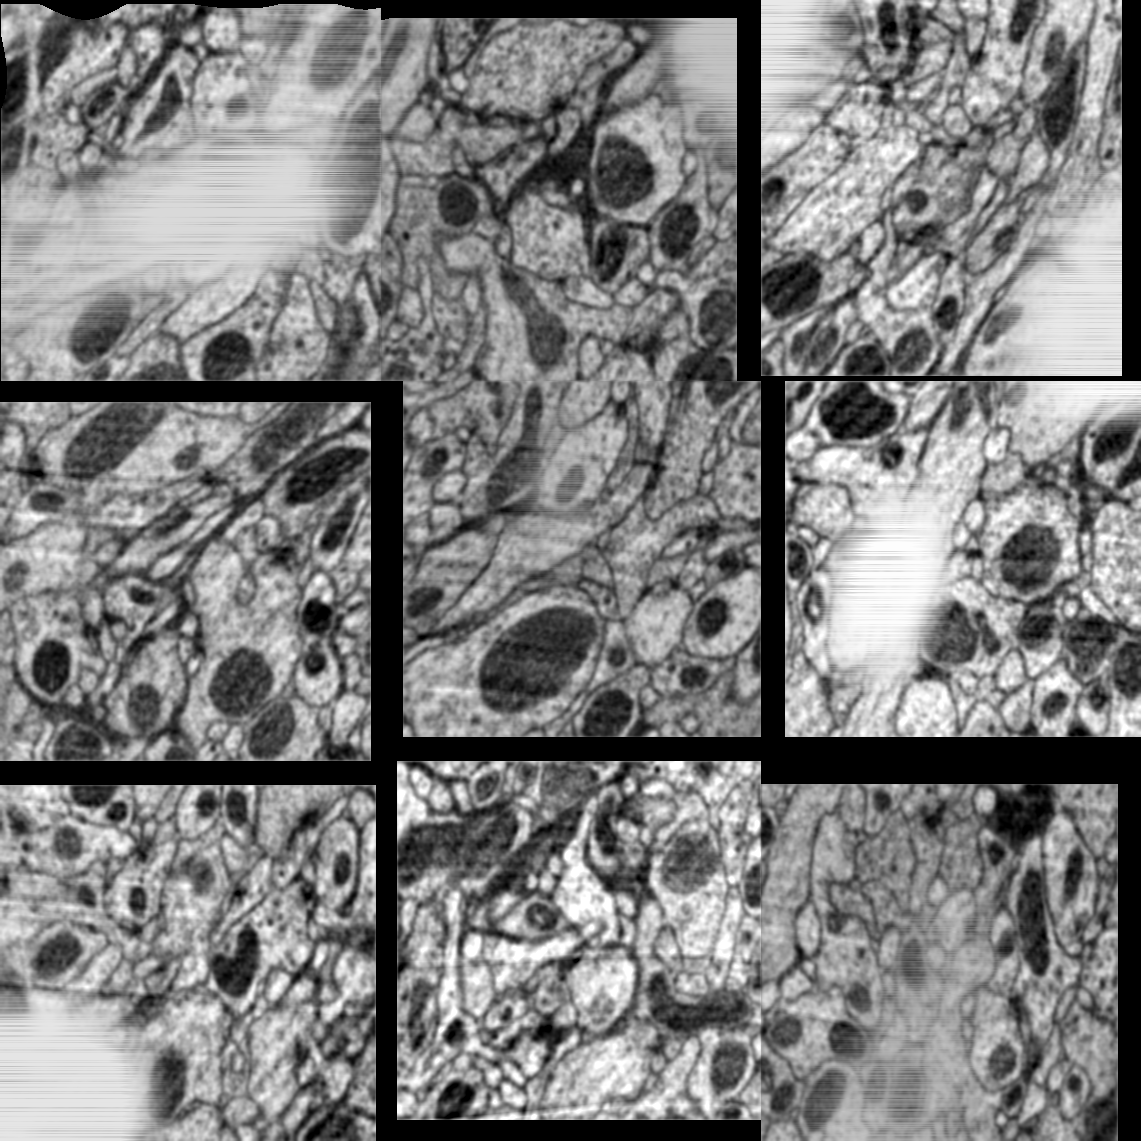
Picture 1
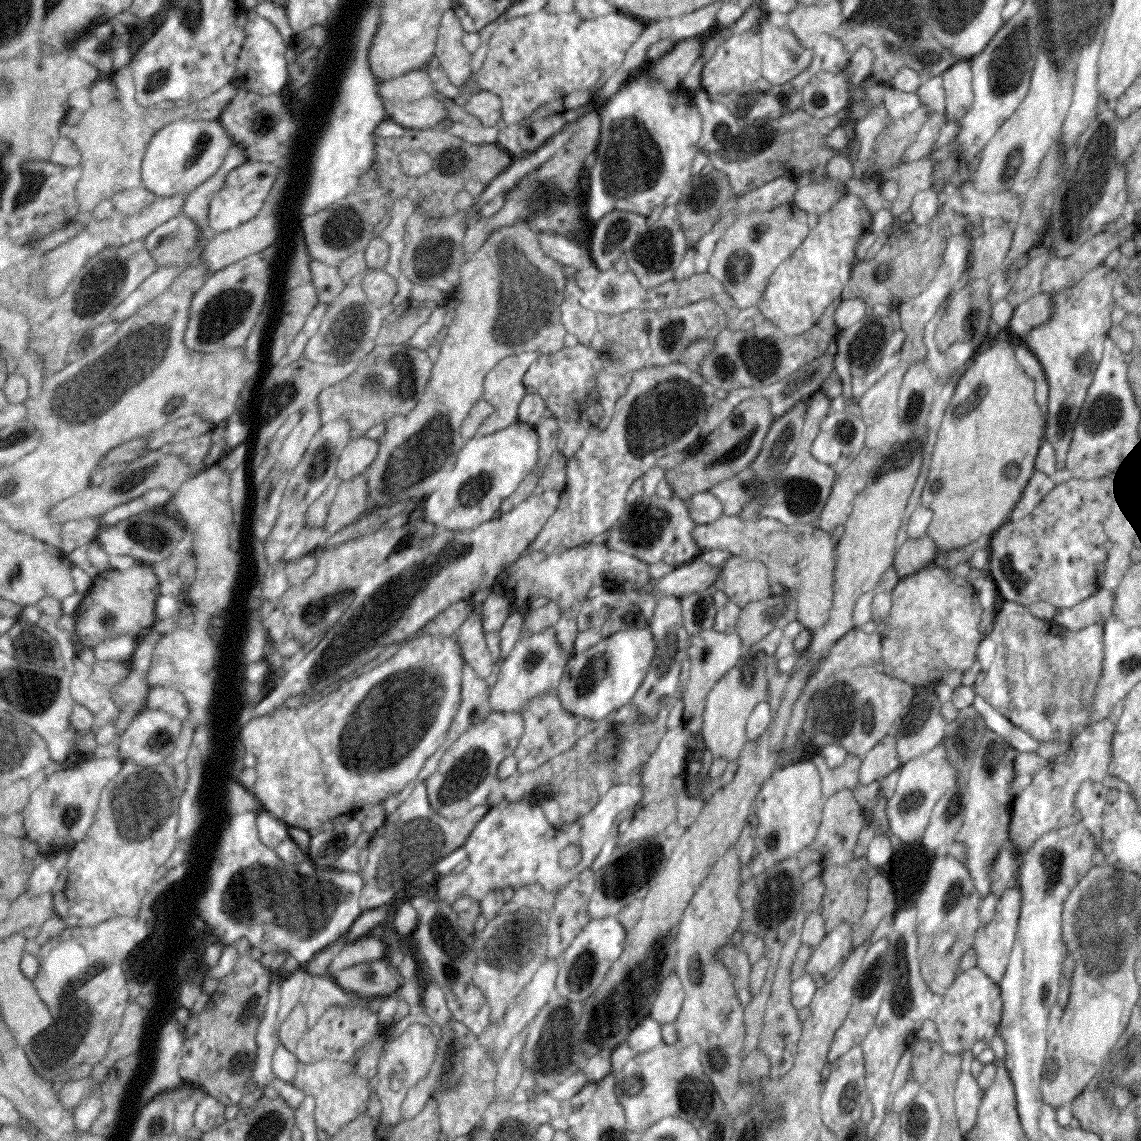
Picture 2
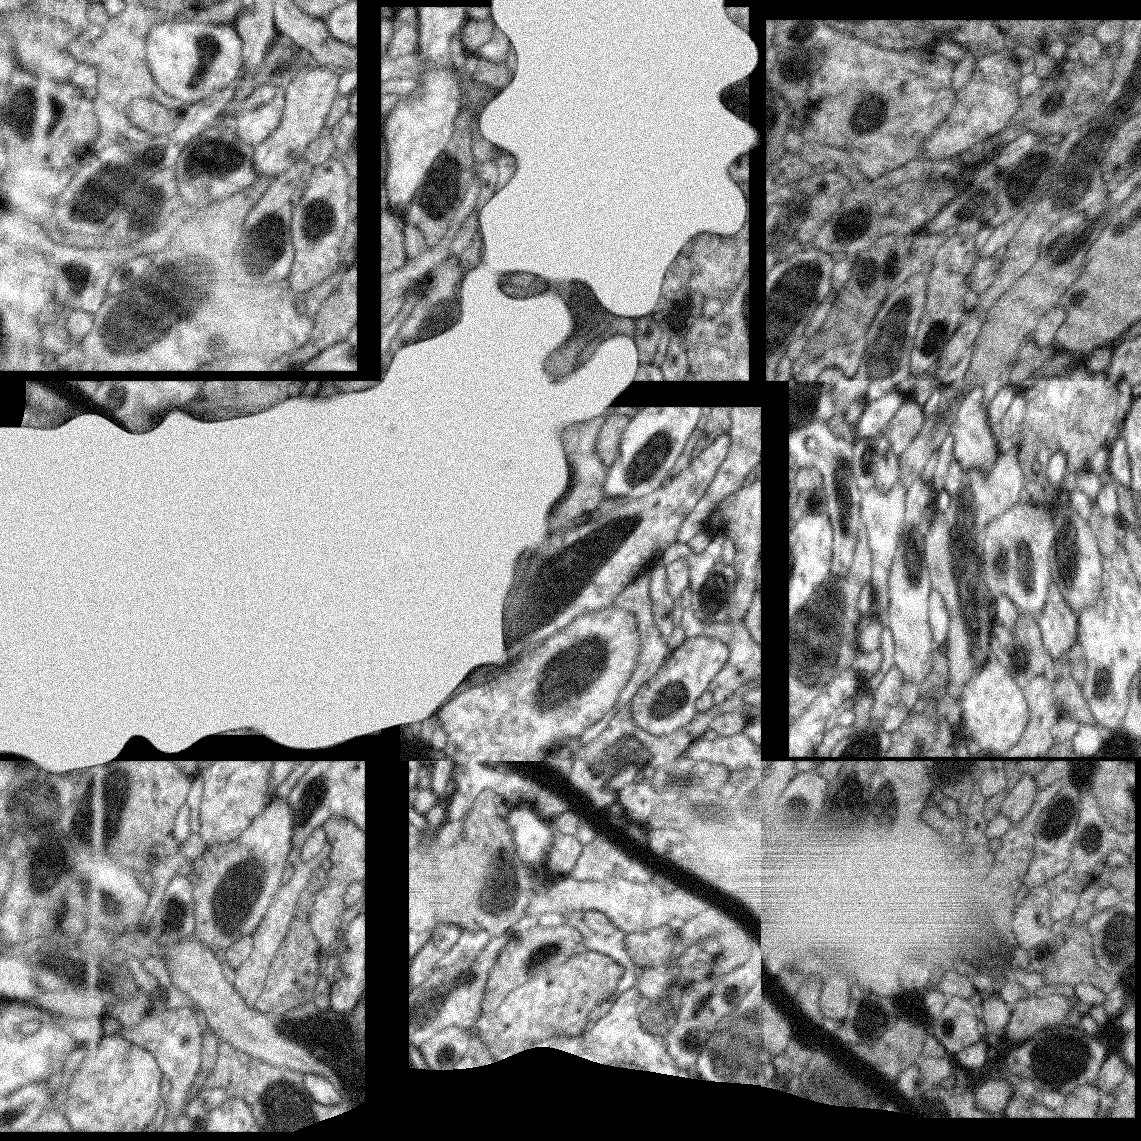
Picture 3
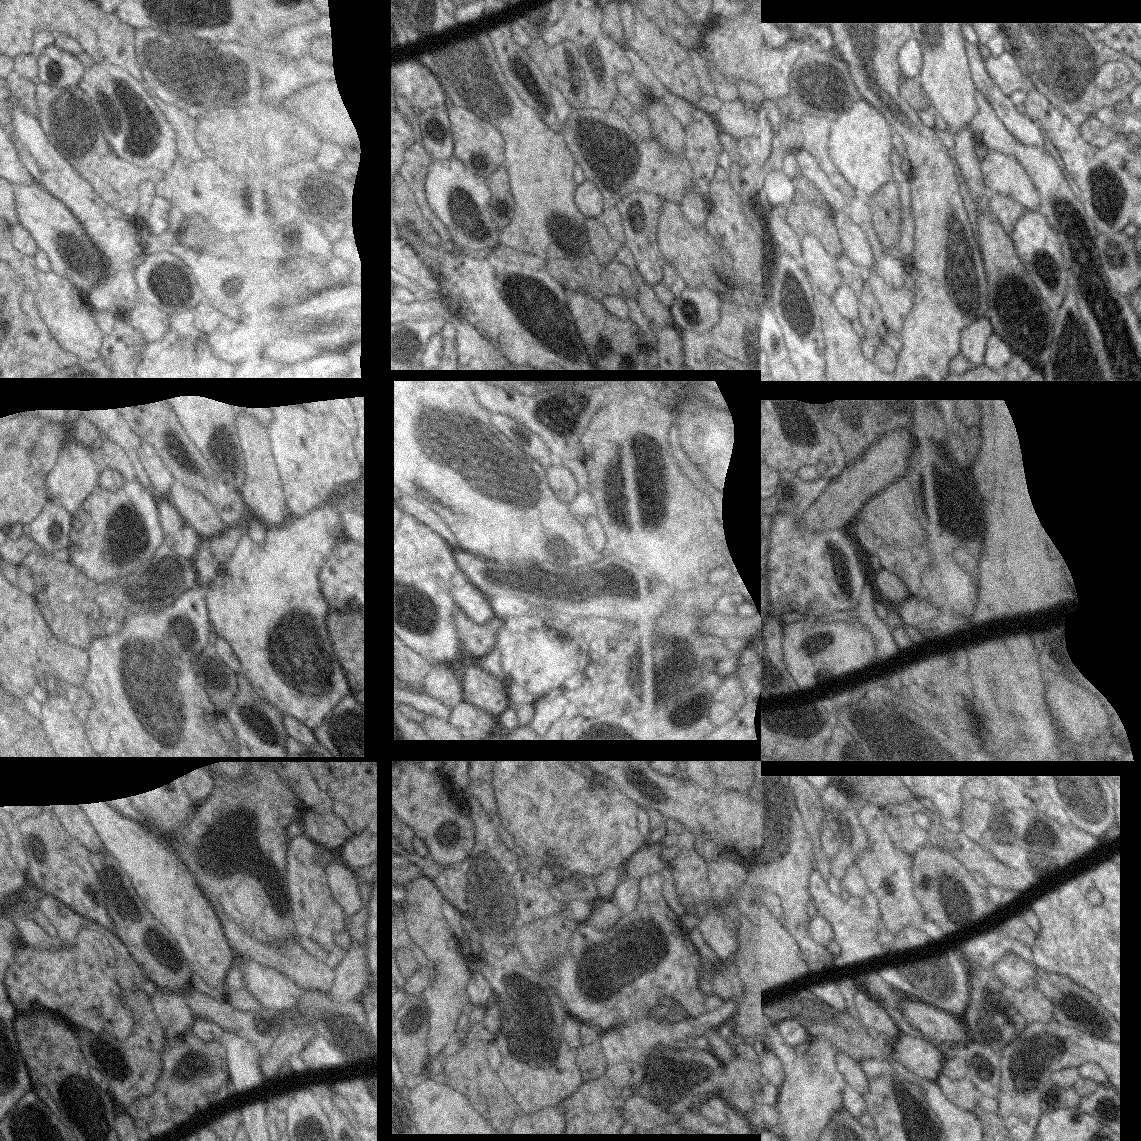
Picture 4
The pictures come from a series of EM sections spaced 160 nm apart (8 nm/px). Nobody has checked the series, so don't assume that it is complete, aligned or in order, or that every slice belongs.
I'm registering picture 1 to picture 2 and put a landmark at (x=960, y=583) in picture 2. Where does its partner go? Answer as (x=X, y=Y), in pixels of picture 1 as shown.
(x=1048, y=490)

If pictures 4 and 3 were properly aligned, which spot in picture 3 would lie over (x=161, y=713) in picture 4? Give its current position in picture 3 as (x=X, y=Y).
(x=857, y=102)

